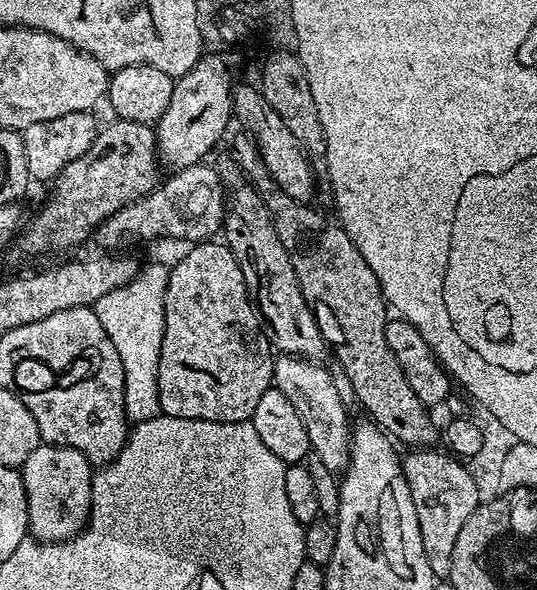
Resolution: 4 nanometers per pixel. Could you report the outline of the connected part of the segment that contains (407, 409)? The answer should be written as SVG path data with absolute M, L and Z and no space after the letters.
M241 136L234 142L233 161L245 174L247 182L261 196L272 216L272 228L292 260L302 295L312 303L314 319L327 347L338 357L358 402L367 410L374 425L385 430L395 443L407 442L410 448L430 448L439 441L440 430L430 419L431 411L419 400L408 384L396 356L384 340L388 321L388 303L376 280L376 272L368 268L368 260L360 256L356 244L337 221L325 218L309 205L292 200L266 168L253 138Z

